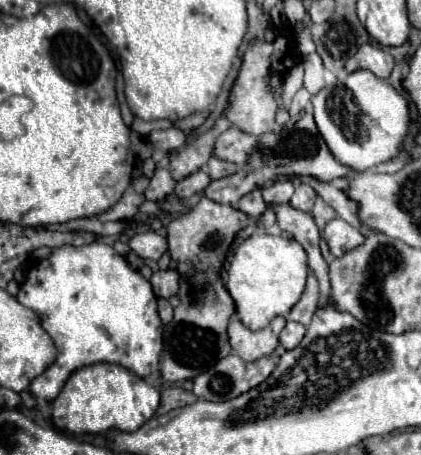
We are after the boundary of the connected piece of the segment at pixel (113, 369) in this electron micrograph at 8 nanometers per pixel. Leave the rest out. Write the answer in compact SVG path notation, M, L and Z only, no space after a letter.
M95 363L75 371L59 397L51 403L53 423L71 433L105 433L109 429L135 431L159 407L159 391L123 365Z

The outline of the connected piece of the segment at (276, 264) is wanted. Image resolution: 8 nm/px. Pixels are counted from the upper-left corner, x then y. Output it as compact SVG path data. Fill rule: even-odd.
M255 233L245 239L233 253L227 265L227 291L231 293L237 315L249 329L263 329L277 315L287 315L299 301L307 279L307 255L305 249L287 237L275 237L267 233Z

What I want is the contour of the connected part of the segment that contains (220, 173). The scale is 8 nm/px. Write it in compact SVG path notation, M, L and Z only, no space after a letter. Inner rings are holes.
M211 157L209 163L207 163L207 167L205 167L205 171L209 173L211 179L221 179L221 177L227 177L227 175L235 173L237 167L231 165L229 161L223 161L223 159L217 159L217 157Z

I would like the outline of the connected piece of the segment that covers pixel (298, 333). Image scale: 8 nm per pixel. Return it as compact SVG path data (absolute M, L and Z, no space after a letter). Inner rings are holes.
M287 321L285 329L279 335L279 341L281 341L281 345L285 349L295 349L295 345L299 345L299 341L303 339L303 335L305 335L305 327L301 323Z

